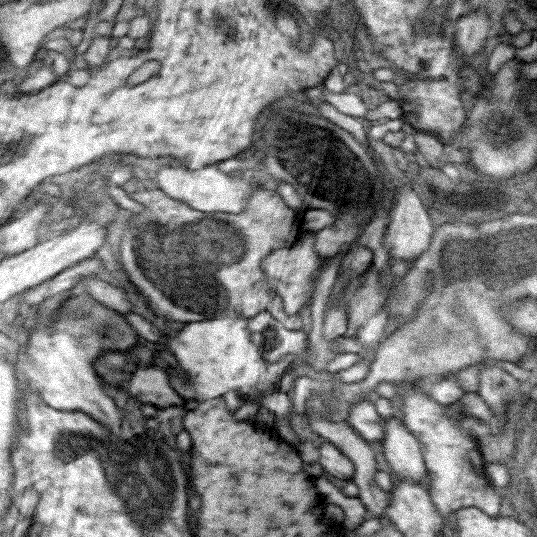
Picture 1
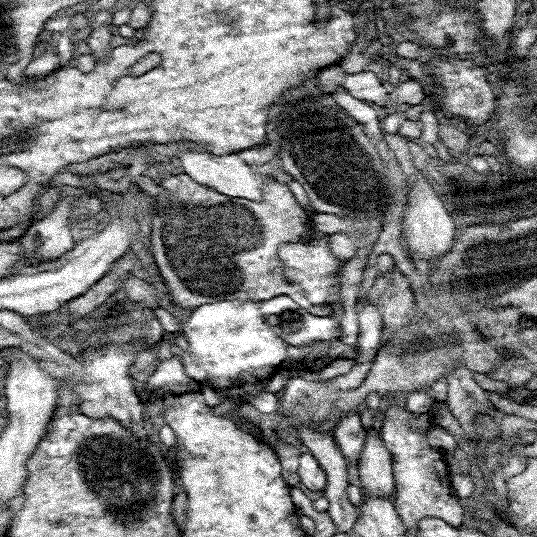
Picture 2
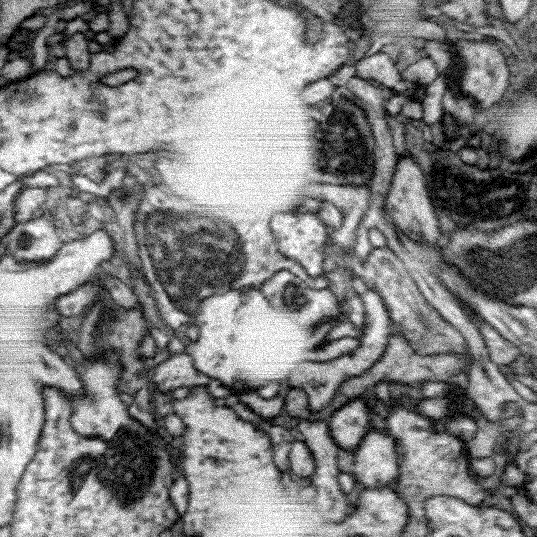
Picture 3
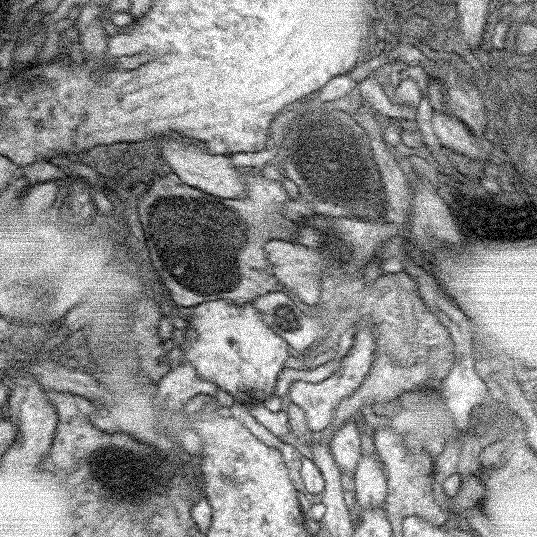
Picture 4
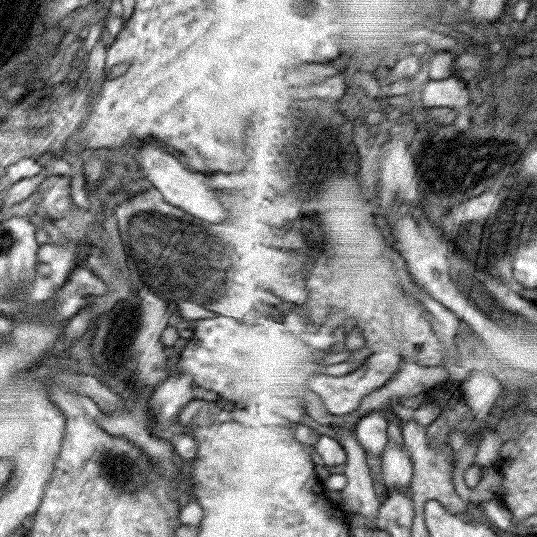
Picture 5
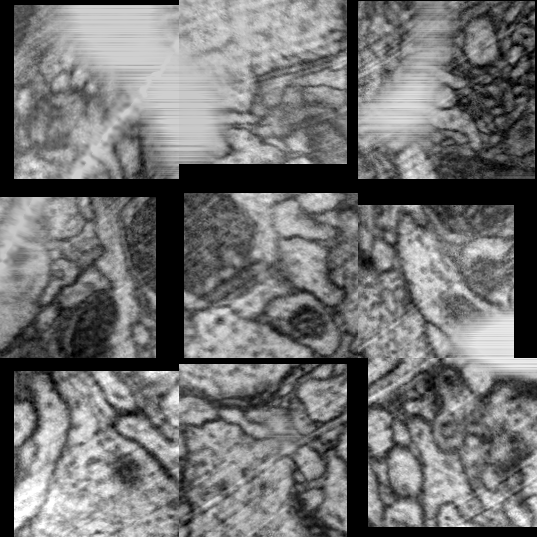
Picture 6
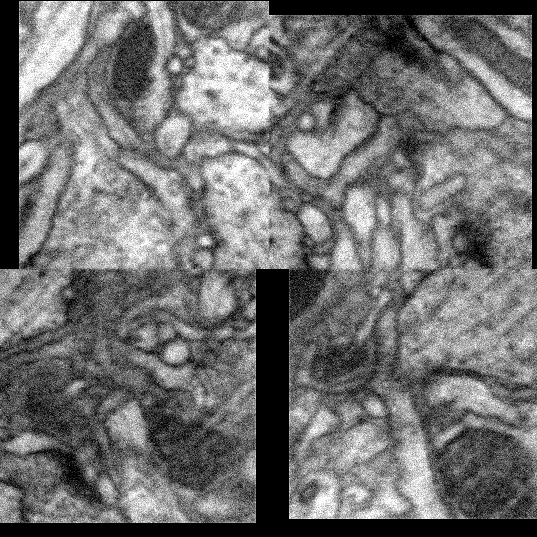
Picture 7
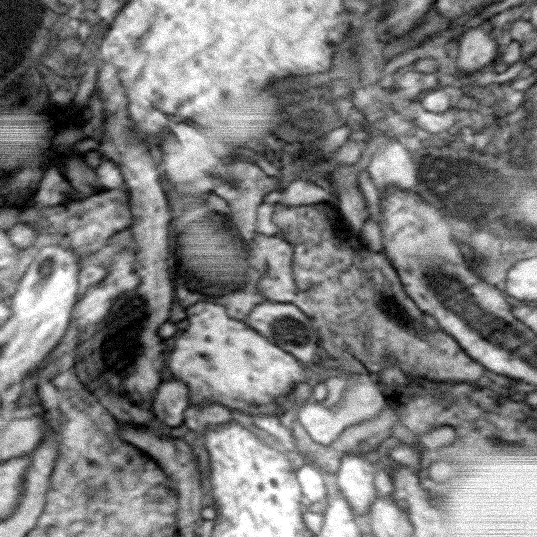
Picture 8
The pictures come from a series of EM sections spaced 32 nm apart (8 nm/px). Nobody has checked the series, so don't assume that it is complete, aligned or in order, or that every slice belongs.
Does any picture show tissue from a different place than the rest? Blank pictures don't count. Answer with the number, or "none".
none

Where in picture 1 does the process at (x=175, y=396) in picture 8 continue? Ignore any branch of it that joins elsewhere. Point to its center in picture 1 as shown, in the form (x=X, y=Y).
(x=153, y=389)

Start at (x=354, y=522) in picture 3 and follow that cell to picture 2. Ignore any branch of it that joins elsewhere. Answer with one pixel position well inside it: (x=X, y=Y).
(x=380, y=528)

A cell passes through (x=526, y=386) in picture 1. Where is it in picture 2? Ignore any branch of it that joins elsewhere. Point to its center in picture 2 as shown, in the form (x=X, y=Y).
(x=518, y=376)

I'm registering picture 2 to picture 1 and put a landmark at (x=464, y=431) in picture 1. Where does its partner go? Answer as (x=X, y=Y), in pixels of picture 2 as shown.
(x=432, y=441)

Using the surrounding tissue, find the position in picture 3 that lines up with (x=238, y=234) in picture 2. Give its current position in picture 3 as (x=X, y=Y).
(x=221, y=247)

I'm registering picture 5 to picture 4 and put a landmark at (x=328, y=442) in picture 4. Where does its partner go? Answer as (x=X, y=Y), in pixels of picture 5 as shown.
(x=352, y=423)

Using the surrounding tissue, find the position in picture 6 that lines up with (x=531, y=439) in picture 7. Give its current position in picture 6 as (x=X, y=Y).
(x=246, y=198)

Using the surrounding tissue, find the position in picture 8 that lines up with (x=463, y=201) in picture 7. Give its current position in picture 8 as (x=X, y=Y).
(x=457, y=453)

